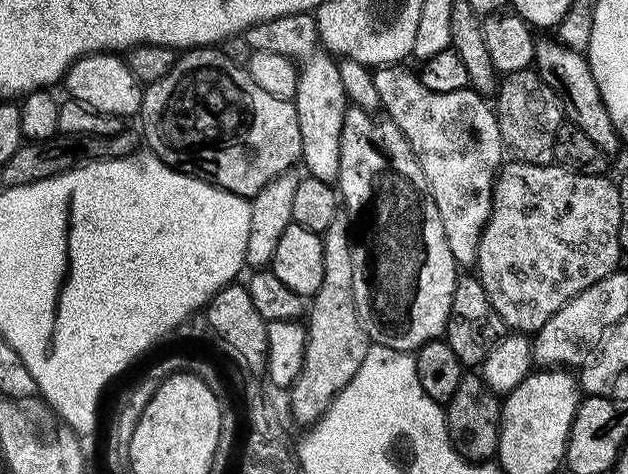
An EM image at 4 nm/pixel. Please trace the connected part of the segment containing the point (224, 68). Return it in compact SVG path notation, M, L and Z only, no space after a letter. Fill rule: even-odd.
M217 46L195 47L187 50L185 53L179 54L174 61L174 68L164 77L160 77L160 81L145 84L142 92L142 110L140 112L140 120L142 119L142 127L140 126L140 135L146 143L149 150L155 157L161 159L163 163L170 166L173 171L179 171L185 175L190 175L194 179L203 179L205 183L211 183L213 187L224 189L233 195L243 197L253 197L256 193L260 193L260 189L264 189L264 185L268 185L268 181L272 181L277 175L287 174L291 170L293 163L297 164L302 158L302 146L300 145L300 121L298 114L294 108L293 102L280 97L272 97L272 93L267 93L265 89L260 89L260 85L256 85L256 81L252 81L249 70L246 67L237 67L232 61L228 61L228 57L224 57L224 53Z

